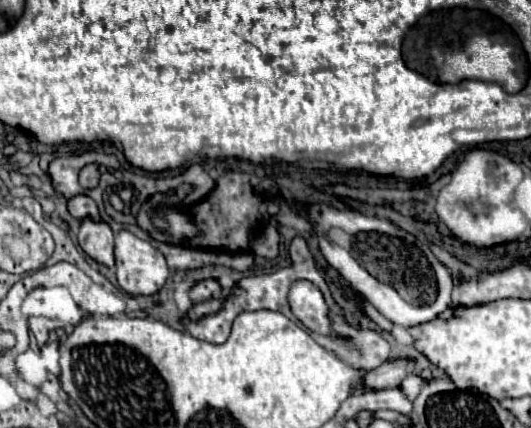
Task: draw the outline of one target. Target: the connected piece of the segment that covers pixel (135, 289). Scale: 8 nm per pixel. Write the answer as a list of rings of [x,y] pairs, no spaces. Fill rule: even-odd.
[[[128,230],[116,236],[116,276],[122,290],[132,296],[158,292],[168,278],[166,258],[160,250]]]

